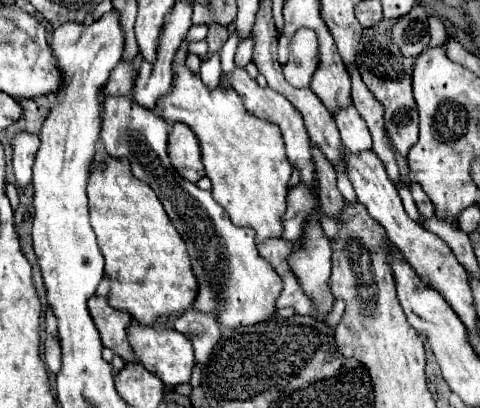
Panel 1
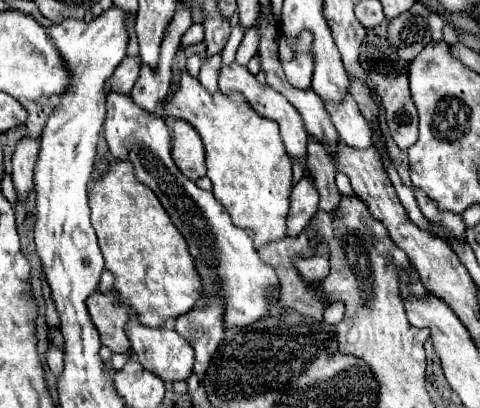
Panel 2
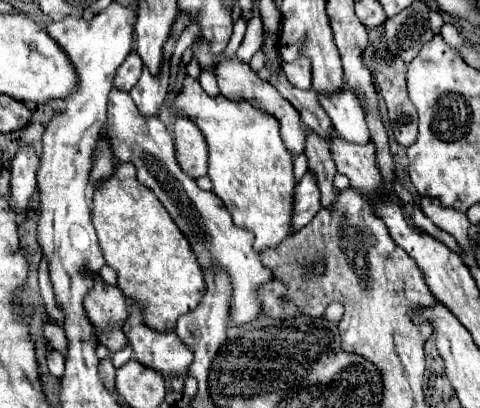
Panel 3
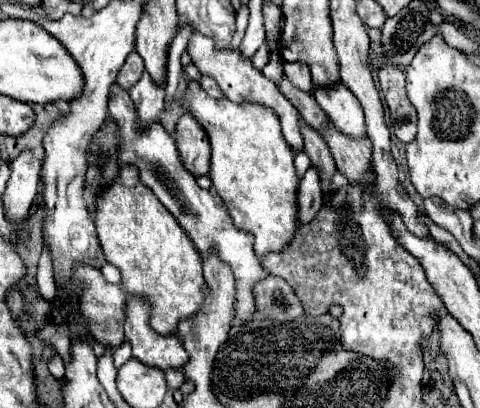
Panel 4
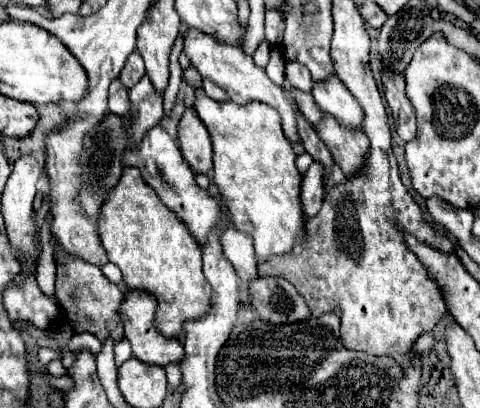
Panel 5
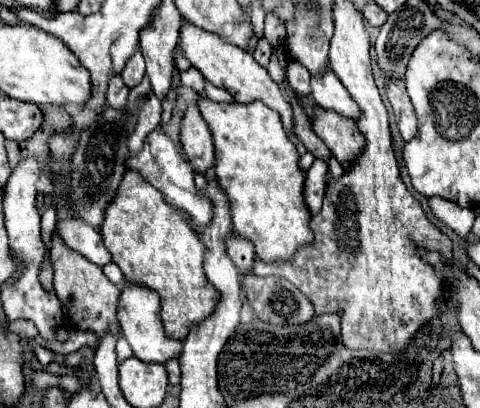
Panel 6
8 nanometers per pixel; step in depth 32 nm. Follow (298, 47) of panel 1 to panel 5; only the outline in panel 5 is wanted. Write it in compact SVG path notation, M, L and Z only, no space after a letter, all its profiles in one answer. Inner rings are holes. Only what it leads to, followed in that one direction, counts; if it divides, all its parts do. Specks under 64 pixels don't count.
M286 62L286 80L300 92L310 92L312 88L312 76L300 62Z

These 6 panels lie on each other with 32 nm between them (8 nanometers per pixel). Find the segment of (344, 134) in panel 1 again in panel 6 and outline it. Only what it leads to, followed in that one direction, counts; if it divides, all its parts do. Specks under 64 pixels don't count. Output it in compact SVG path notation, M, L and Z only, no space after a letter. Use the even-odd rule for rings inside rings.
M330 68L322 74L312 76L312 98L322 108L334 110L352 120L358 118L358 106L352 102L352 98Z

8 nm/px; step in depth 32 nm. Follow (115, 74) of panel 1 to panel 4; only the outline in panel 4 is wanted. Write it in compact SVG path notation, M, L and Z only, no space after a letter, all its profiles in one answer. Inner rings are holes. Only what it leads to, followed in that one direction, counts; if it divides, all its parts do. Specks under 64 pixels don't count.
M132 52L132 54L128 56L128 60L124 62L122 70L118 72L116 82L118 82L122 88L130 90L130 88L140 80L142 72L144 72L144 60L140 58L140 54L138 54L138 52Z

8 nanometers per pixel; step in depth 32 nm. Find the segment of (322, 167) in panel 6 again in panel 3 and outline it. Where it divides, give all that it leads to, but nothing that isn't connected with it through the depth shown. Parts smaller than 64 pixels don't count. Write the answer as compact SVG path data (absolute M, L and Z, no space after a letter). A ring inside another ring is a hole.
M308 170L294 190L292 230L296 232L302 226L306 226L316 216L318 210L320 210L320 188L316 184L316 176L312 176L312 172Z

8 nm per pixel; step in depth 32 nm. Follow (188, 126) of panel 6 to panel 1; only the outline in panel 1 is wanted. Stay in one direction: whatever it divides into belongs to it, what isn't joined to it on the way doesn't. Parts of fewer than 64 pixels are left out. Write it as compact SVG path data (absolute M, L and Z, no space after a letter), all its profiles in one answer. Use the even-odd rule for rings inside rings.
M174 122L168 138L168 154L174 168L190 182L198 182L206 172L200 160L200 140L186 124Z

